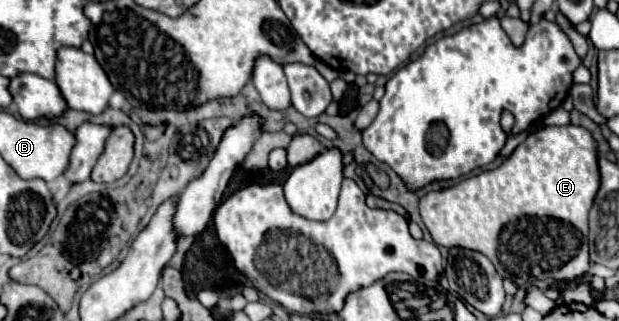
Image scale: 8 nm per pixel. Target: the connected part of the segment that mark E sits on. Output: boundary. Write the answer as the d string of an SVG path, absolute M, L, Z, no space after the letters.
M572 123L562 127L544 125L536 133L530 133L500 167L462 179L452 187L426 193L418 205L420 217L436 245L464 245L466 249L484 253L494 263L498 275L514 281L518 287L548 277L556 281L582 277L590 267L588 211L600 185L596 155L596 143L584 127Z

